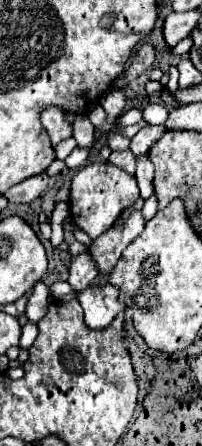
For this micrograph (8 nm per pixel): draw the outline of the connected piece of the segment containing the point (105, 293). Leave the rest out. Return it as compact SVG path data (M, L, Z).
M94 283L84 291L78 291L76 297L84 309L84 321L90 329L104 329L112 319L124 309L124 303L118 301L120 289L112 283Z

